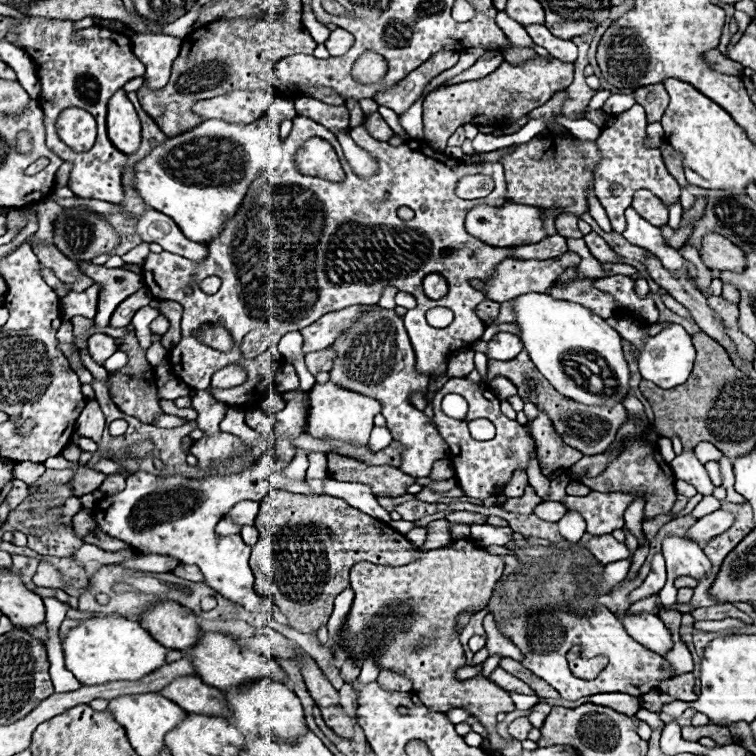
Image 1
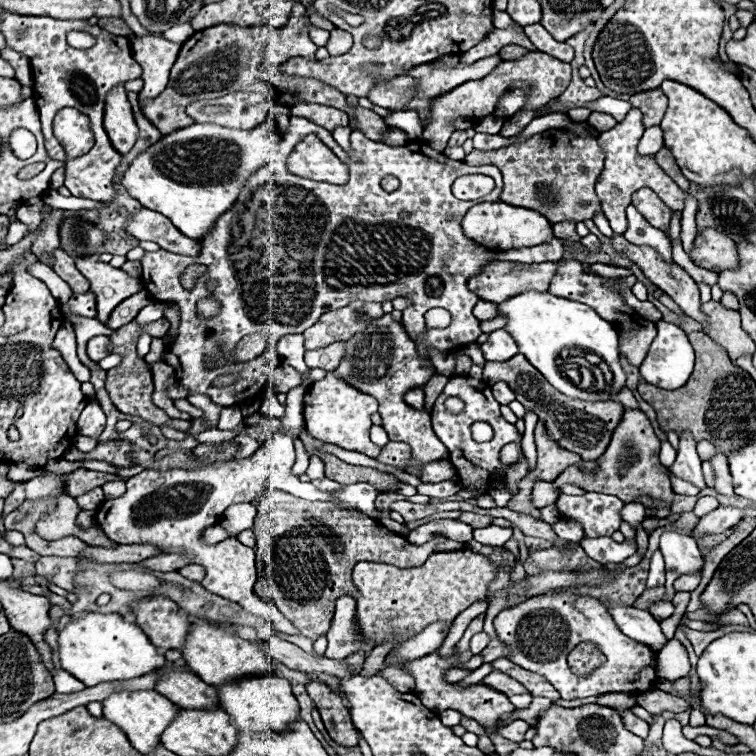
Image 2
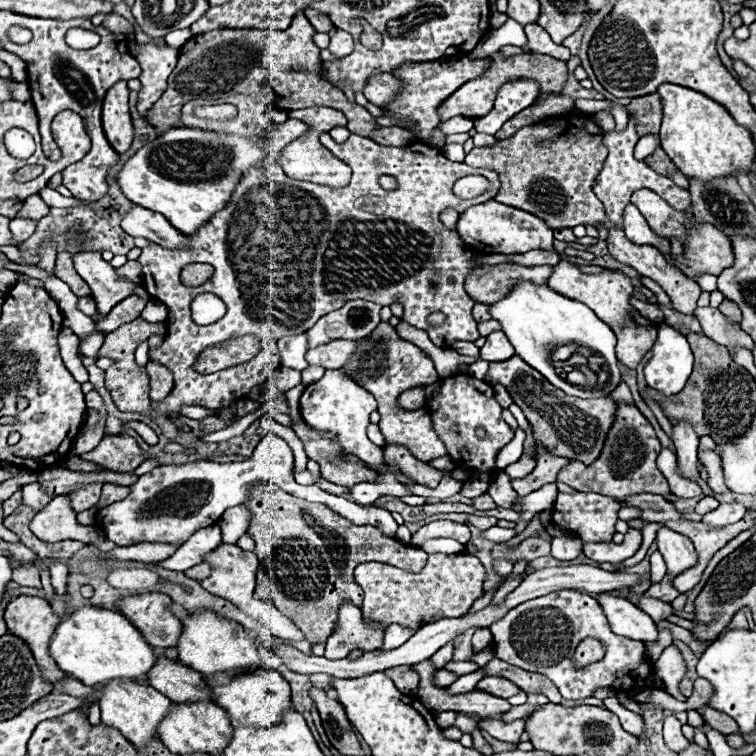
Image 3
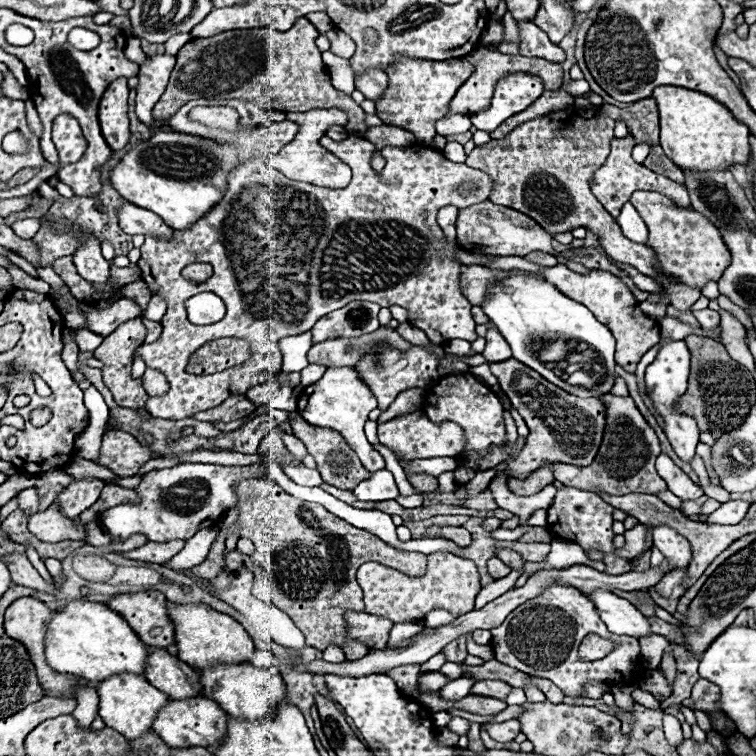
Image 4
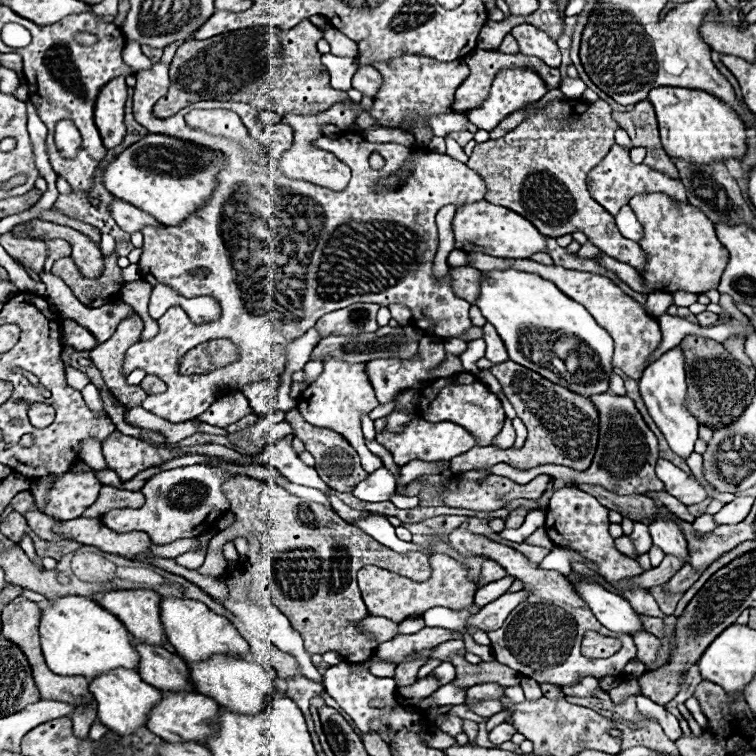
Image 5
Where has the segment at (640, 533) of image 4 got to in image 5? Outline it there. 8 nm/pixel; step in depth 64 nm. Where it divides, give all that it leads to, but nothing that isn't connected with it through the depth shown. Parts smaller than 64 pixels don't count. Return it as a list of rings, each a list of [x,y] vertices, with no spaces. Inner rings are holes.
[[[634,522],[634,530],[630,534],[630,540],[634,542],[634,548],[636,548],[636,554],[646,554],[648,548],[652,546],[652,538],[648,534],[648,526],[642,524],[642,522]]]

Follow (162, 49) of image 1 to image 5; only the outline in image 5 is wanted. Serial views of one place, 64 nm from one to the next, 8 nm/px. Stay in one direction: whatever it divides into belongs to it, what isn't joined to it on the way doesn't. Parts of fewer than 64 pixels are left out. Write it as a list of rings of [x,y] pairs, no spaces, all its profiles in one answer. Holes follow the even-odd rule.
[[[156,62],[152,68],[136,74],[136,120],[144,124],[148,132],[176,136],[220,150],[226,154],[228,166],[218,174],[220,184],[208,204],[192,214],[182,226],[142,228],[144,246],[138,266],[144,268],[144,278],[152,274],[158,284],[174,286],[184,298],[202,294],[214,296],[222,304],[222,318],[208,324],[194,324],[180,306],[172,306],[158,318],[160,332],[152,340],[142,340],[128,348],[122,366],[126,374],[134,368],[144,368],[148,374],[156,374],[168,384],[164,394],[148,396],[142,402],[142,408],[168,422],[186,422],[194,420],[218,398],[226,396],[228,388],[230,392],[236,392],[250,382],[280,376],[286,368],[284,346],[272,344],[268,350],[254,346],[258,342],[258,336],[254,336],[256,318],[272,322],[286,340],[294,340],[328,312],[346,308],[354,302],[376,302],[380,306],[408,306],[412,310],[412,324],[430,338],[460,338],[472,328],[468,316],[472,304],[452,292],[450,272],[442,280],[432,274],[434,254],[438,250],[434,216],[446,204],[464,206],[482,200],[486,184],[480,174],[444,154],[416,152],[400,144],[358,142],[358,134],[346,132],[338,140],[320,136],[316,142],[318,148],[340,156],[340,160],[352,168],[352,180],[344,190],[334,192],[290,180],[277,167],[270,166],[270,162],[292,144],[292,128],[282,122],[269,126],[260,124],[258,110],[250,104],[196,102],[180,110],[174,118],[154,118],[152,107],[170,85],[169,68],[164,62]],[[190,126],[198,130],[192,130]],[[226,138],[238,140],[238,144]],[[372,152],[382,154],[386,160],[382,170],[370,168],[368,156]],[[404,166],[412,166],[412,170],[402,186],[396,190],[380,186],[384,178],[398,174]],[[294,264],[304,264],[304,278],[292,272]],[[200,266],[210,272],[206,276],[190,274],[190,270]],[[214,338],[234,340],[240,346],[240,360],[208,374],[182,376],[178,368],[184,352]]]

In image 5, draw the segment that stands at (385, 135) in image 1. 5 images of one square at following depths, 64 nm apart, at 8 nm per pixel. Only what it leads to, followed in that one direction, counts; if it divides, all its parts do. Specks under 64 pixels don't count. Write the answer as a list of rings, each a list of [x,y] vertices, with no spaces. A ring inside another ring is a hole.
[[[302,20],[290,30],[278,28],[244,28],[234,32],[224,32],[212,36],[208,40],[186,40],[178,50],[170,66],[170,88],[168,92],[154,104],[156,118],[170,118],[182,108],[192,102],[200,100],[232,100],[232,102],[246,102],[256,106],[258,110],[276,112],[280,116],[286,114],[316,114],[324,112],[334,104],[352,104],[346,92],[334,90],[330,86],[330,76],[324,64],[320,62],[320,52],[316,50],[316,42],[322,38],[322,32],[310,22]]]

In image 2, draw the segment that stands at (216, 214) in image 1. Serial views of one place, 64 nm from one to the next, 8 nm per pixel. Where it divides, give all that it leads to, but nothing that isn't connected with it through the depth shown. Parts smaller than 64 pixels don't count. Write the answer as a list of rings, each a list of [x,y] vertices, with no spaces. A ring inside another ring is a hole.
[[[274,104],[266,122],[252,130],[234,130],[218,124],[192,124],[176,130],[142,152],[128,166],[122,184],[144,208],[168,216],[184,236],[200,240],[214,228],[220,214],[232,208],[244,182],[270,160],[270,152],[280,142],[276,128],[276,116],[280,114],[290,116],[290,106]]]

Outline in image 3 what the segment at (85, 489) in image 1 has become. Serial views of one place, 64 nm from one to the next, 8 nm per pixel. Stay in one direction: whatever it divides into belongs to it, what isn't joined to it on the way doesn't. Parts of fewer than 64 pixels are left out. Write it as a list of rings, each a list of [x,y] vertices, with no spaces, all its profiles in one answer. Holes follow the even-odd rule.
[[[144,460],[136,472],[132,474],[118,474],[118,472],[68,472],[64,468],[54,468],[54,470],[42,470],[38,474],[38,480],[44,484],[44,488],[48,490],[48,494],[58,496],[58,494],[70,494],[72,490],[80,488],[80,486],[88,486],[88,484],[132,484],[136,482],[136,478],[152,468],[156,468],[158,464],[154,460]]]

